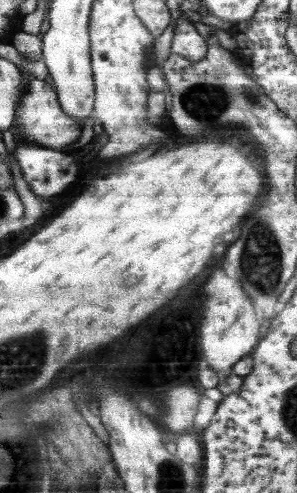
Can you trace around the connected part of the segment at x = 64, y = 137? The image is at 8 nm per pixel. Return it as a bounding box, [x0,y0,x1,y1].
[16,77,83,150]

